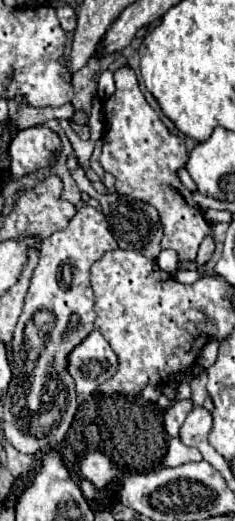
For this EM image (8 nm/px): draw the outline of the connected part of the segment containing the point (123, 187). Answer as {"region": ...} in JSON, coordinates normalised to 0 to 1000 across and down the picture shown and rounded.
{"region":[[[557,127],[489,134],[489,165],[489,180],[447,192],[447,265],[421,303],[430,319],[498,342],[489,361],[506,372],[609,384],[677,403],[694,430],[685,476],[753,480],[762,499],[830,499],[864,453],[906,453],[906,438],[864,422],[813,369],[796,369],[753,342],[753,322],[796,311],[787,276],[694,242],[660,211],[626,200]]]}

